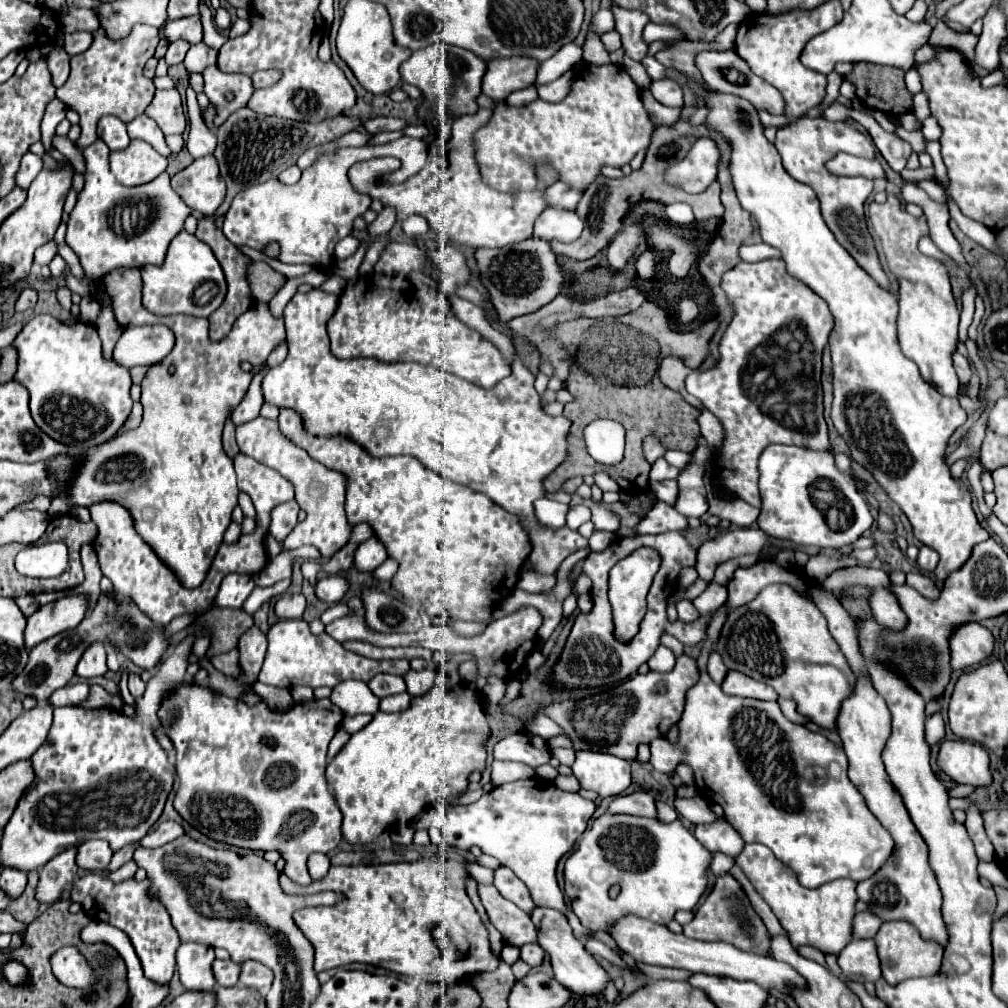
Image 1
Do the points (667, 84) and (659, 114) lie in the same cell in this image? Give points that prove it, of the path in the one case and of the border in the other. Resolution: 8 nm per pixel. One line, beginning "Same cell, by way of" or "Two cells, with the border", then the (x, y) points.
Two cells, with the border (649, 89), (656, 98), (656, 101), (659, 101), (662, 105), (683, 108)

